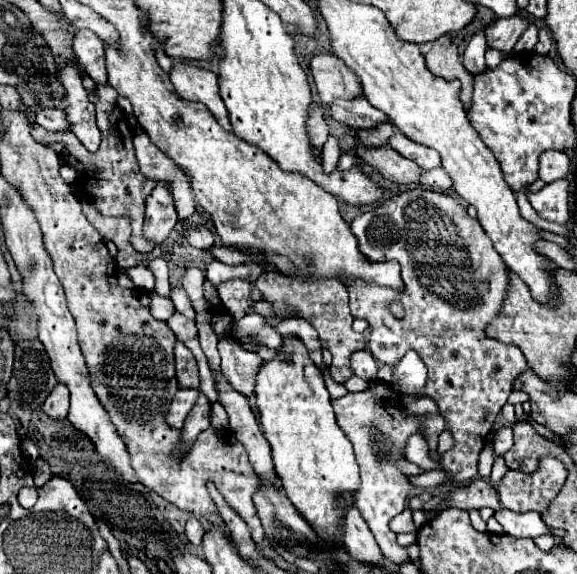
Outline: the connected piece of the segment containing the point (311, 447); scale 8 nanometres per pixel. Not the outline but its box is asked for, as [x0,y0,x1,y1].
[254,335,360,543]

